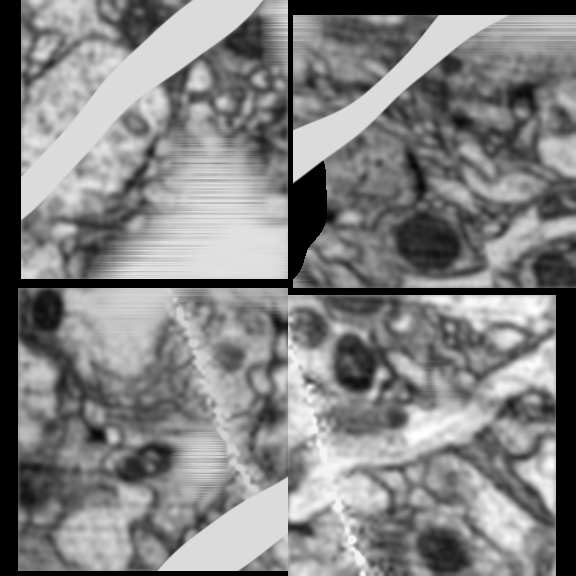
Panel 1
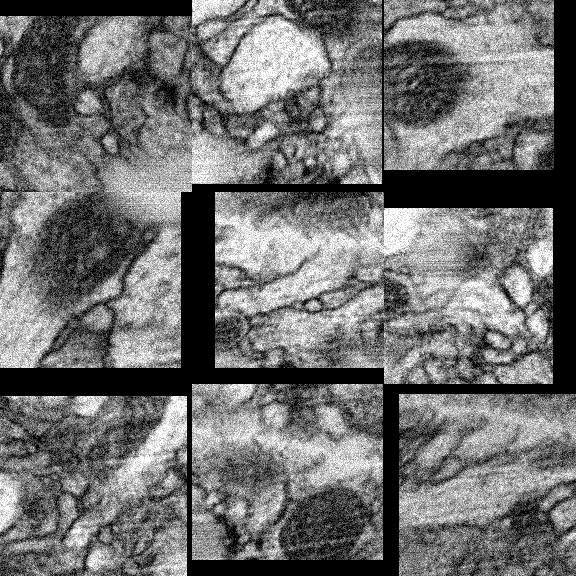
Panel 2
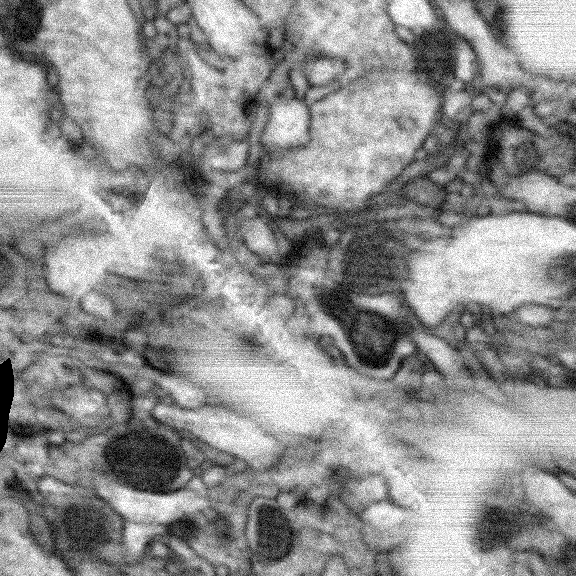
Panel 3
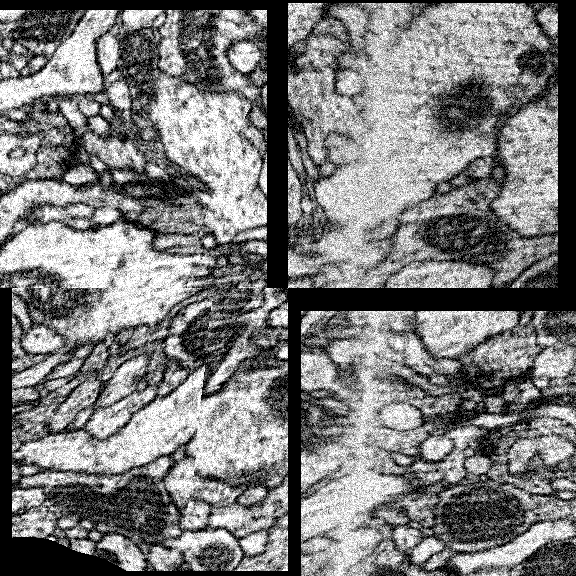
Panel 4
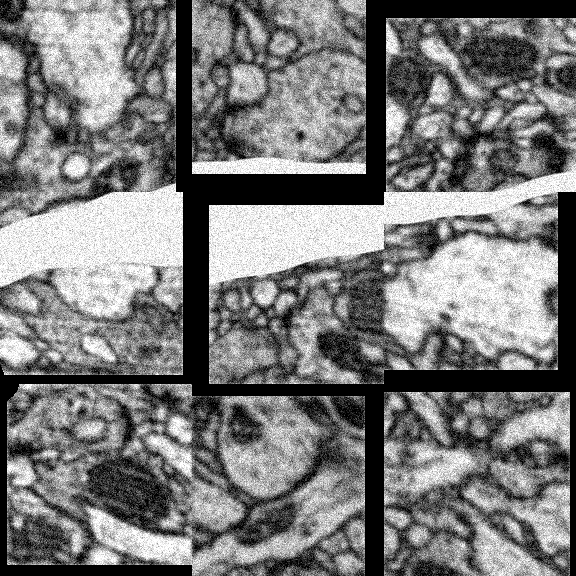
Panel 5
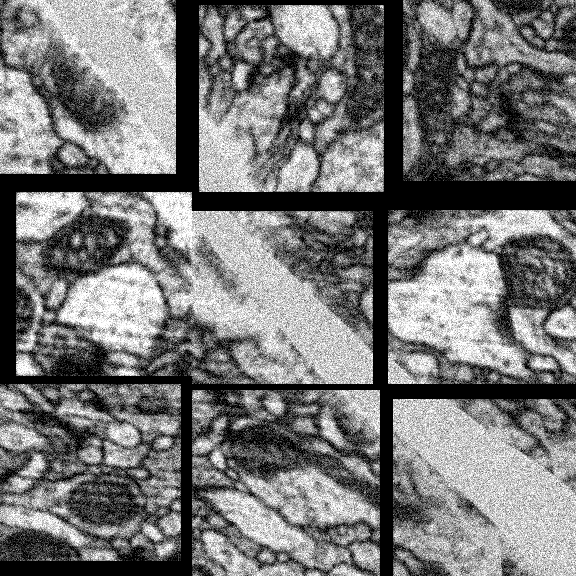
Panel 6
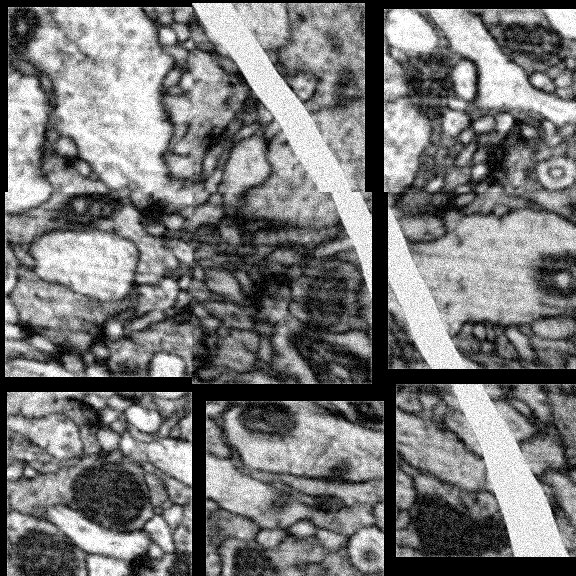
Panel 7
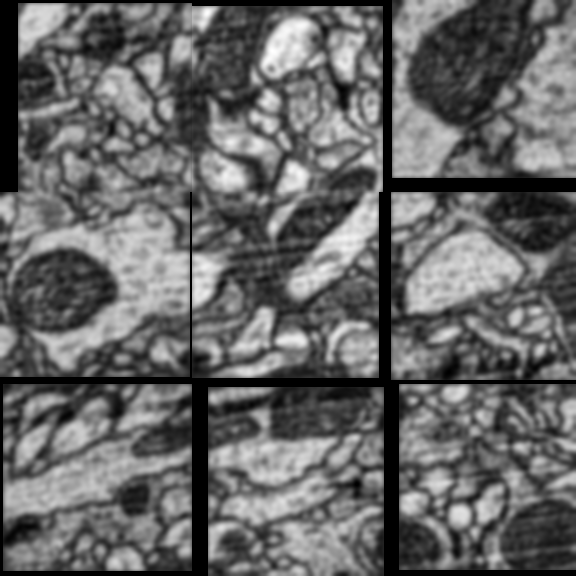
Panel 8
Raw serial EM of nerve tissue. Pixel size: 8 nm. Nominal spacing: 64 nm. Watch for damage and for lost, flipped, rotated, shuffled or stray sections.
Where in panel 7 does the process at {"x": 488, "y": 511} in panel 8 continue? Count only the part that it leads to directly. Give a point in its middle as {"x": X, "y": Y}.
{"x": 103, "y": 571}

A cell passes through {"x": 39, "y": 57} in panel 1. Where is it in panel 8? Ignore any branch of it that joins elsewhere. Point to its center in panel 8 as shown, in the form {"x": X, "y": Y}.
{"x": 268, "y": 100}

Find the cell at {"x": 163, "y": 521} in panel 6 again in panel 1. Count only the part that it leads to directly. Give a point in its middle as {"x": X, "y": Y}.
{"x": 491, "y": 230}

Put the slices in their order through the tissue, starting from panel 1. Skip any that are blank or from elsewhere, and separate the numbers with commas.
1, 5, 3, 7, 4, 6, 2, 8

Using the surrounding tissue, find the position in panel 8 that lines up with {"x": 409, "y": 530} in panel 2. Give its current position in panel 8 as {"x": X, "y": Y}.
{"x": 19, "y": 514}

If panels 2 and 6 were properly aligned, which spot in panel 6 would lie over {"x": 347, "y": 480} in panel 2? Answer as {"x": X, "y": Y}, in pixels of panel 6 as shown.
{"x": 14, "y": 527}

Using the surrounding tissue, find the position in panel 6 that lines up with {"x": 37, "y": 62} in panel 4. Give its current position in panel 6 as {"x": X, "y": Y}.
{"x": 530, "y": 34}

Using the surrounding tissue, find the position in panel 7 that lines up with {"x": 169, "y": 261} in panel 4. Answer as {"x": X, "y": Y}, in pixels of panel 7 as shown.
{"x": 420, "y": 248}

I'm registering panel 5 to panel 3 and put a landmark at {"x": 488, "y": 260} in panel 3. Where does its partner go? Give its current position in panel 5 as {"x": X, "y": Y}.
{"x": 462, "y": 289}

